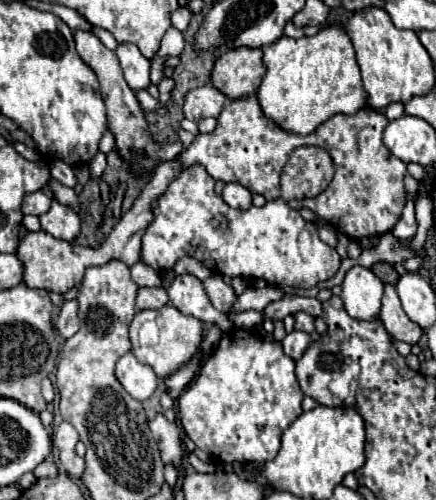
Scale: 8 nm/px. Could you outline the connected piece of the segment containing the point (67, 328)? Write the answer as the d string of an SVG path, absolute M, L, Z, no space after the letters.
M66 300L62 310L60 310L60 316L56 320L56 326L58 326L58 332L64 336L64 338L70 338L78 332L80 324L78 324L78 302L76 300Z

